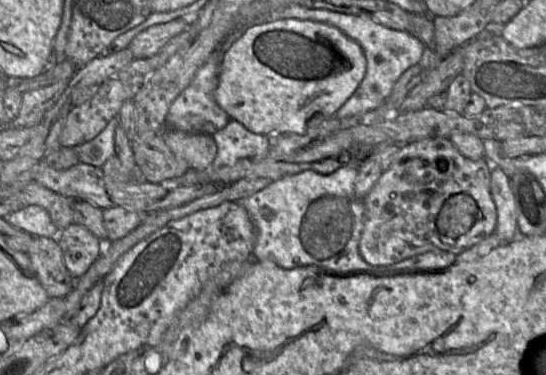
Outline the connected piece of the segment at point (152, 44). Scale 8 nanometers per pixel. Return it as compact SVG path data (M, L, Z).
M183 18L153 25L137 34L128 45L135 59L147 58L158 53L171 39L181 34L188 27Z

